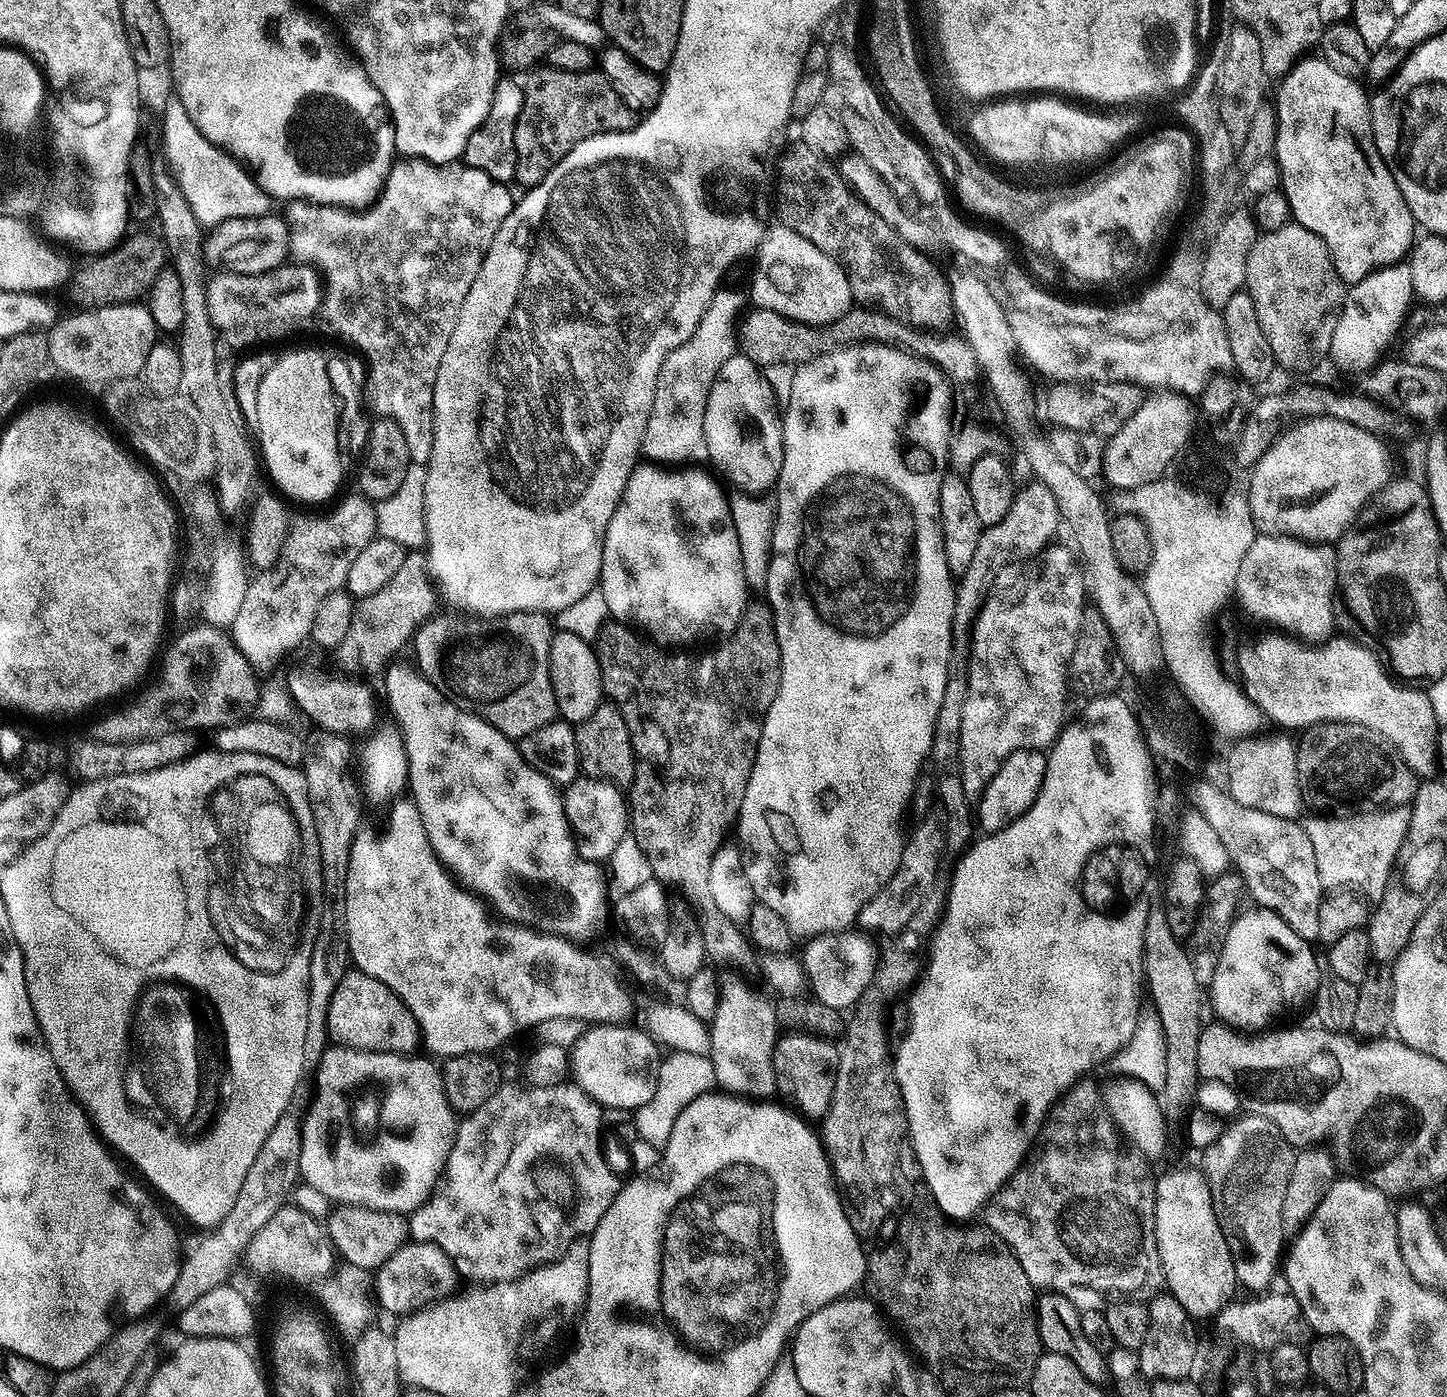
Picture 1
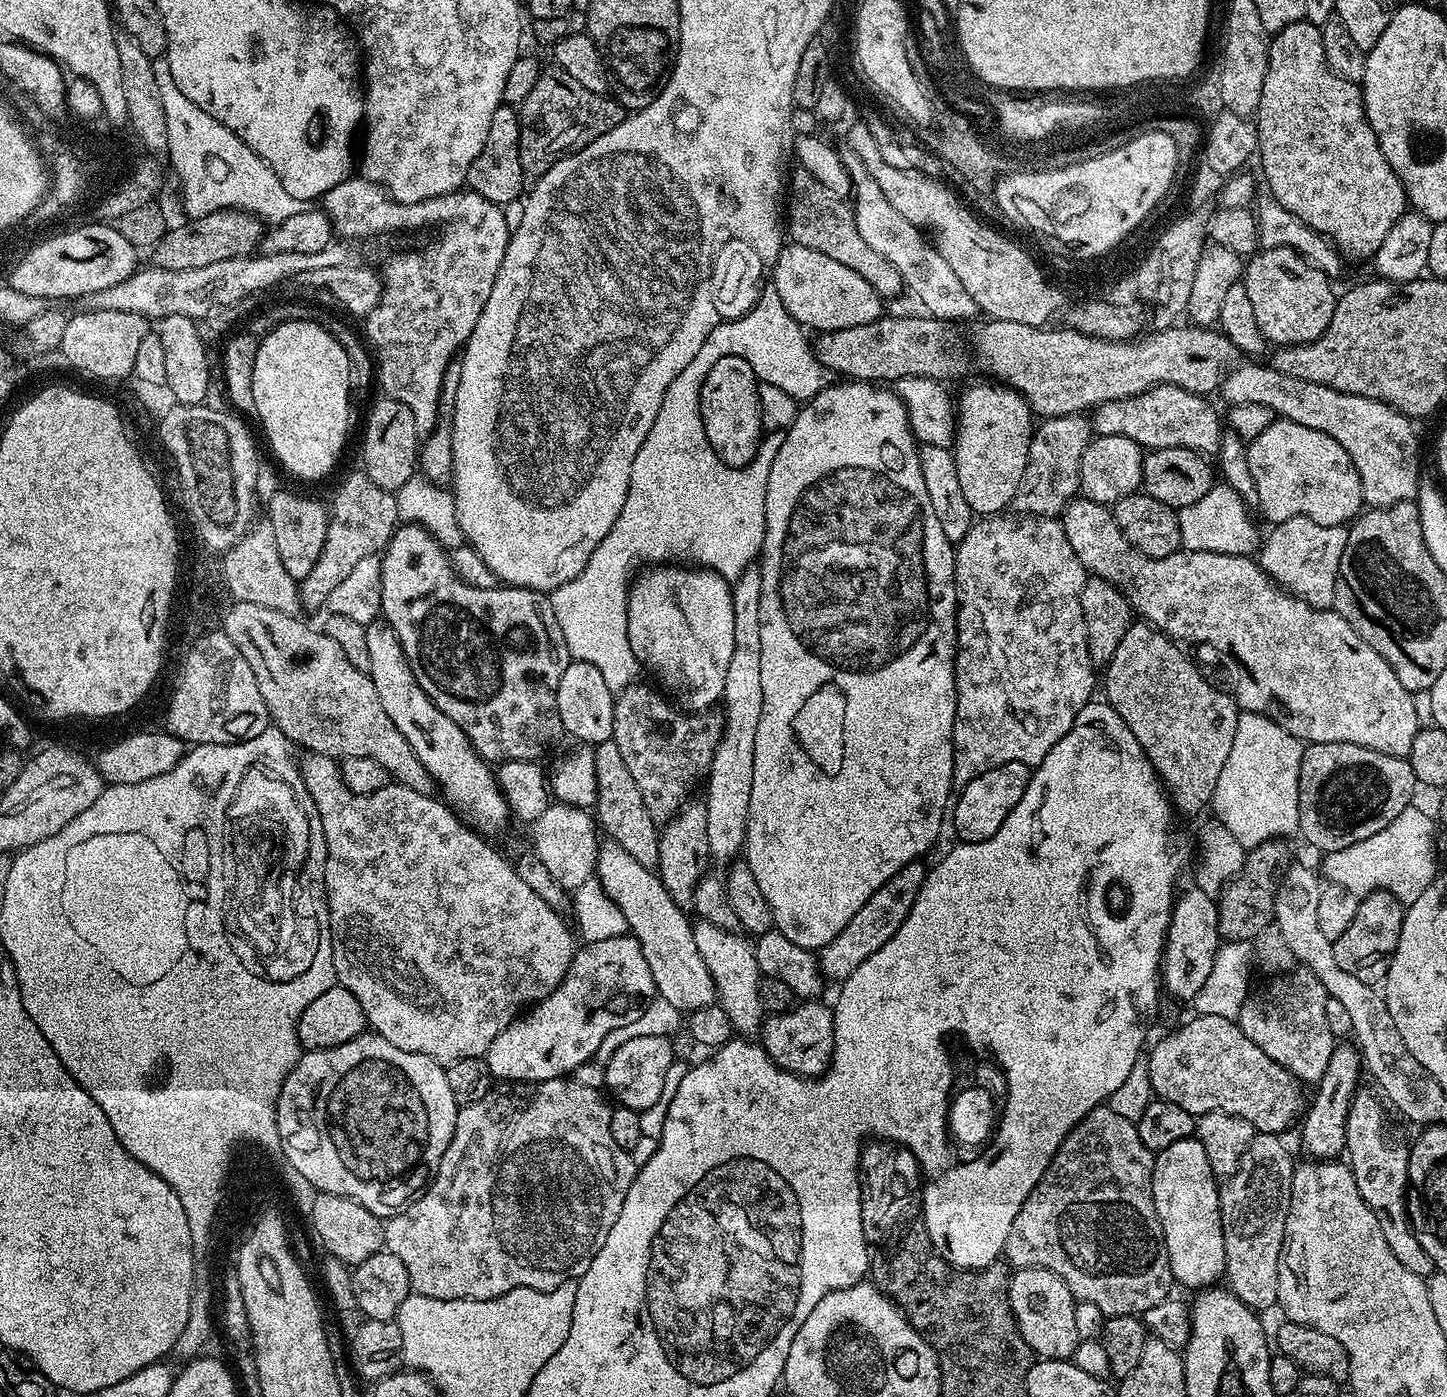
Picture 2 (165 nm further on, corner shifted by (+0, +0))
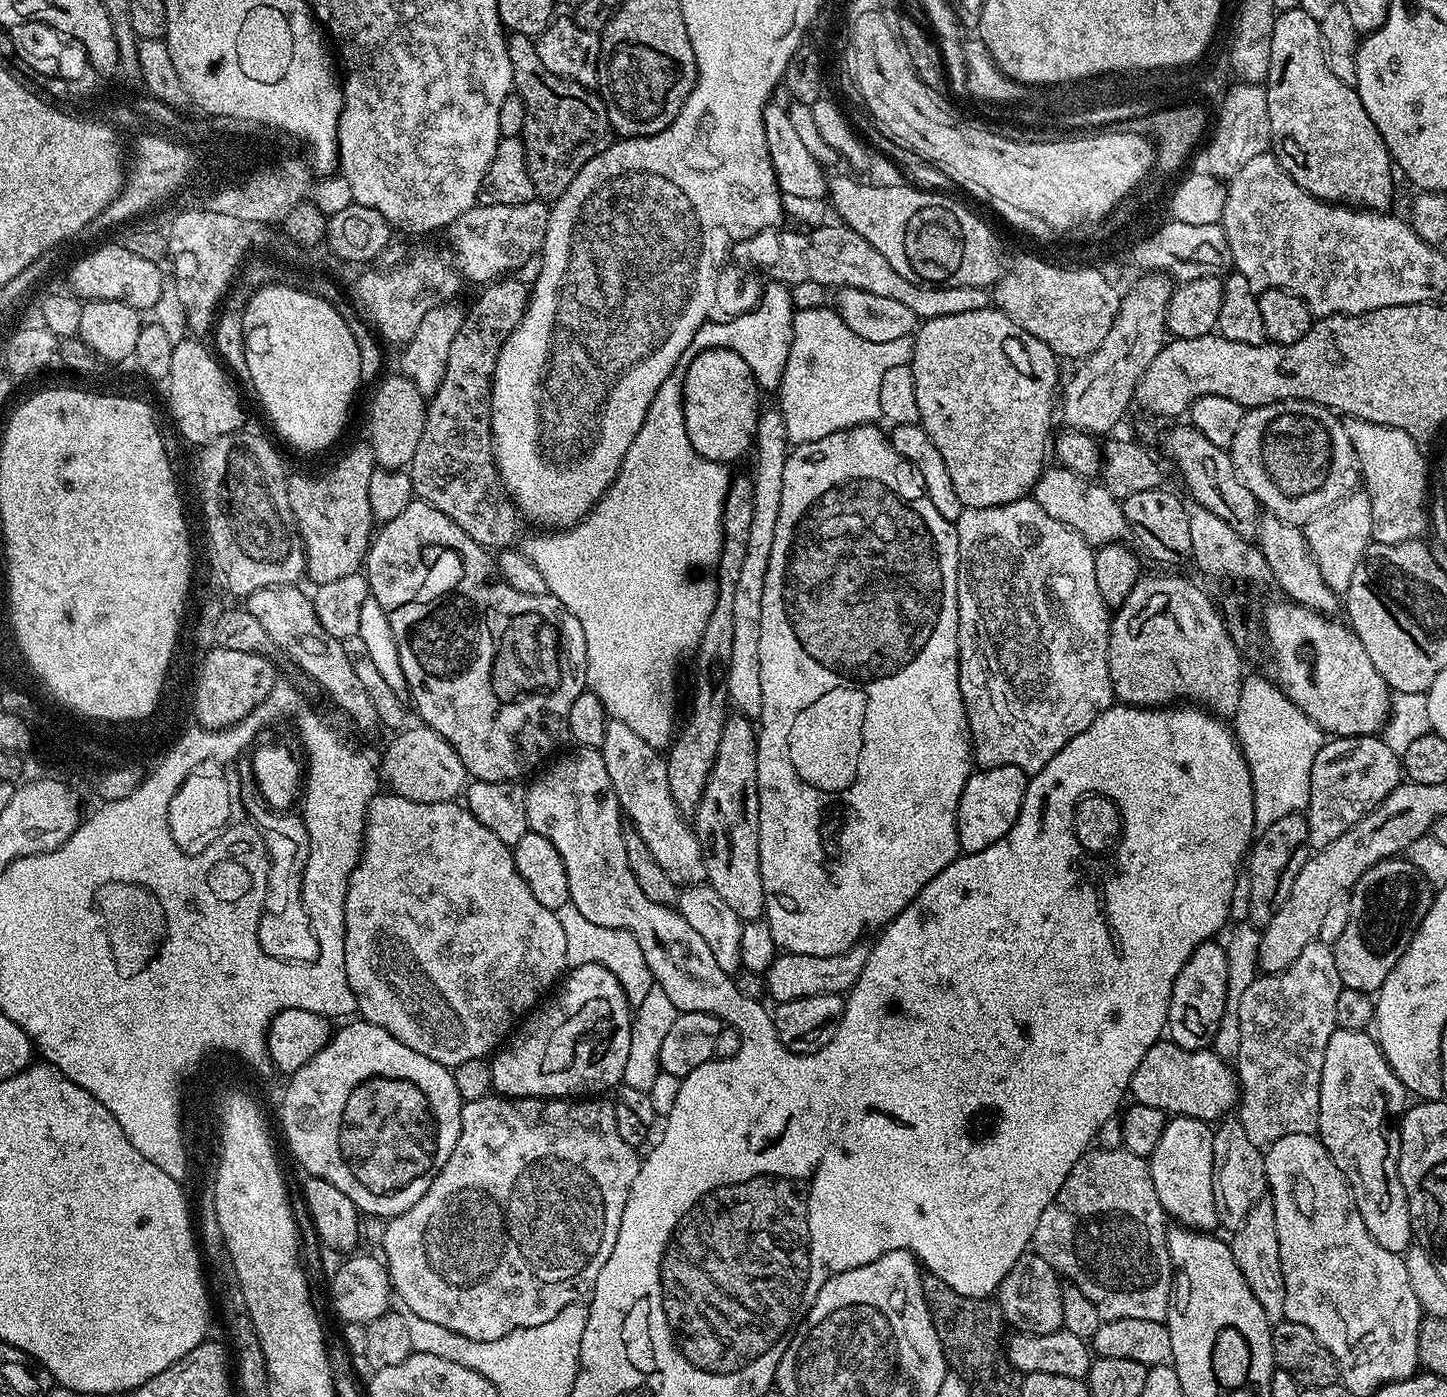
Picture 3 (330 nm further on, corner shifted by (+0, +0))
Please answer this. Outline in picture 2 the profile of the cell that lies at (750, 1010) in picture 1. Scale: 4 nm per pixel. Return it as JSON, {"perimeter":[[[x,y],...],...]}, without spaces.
{"perimeter":[[[700,922],[692,929],[694,946],[698,946],[698,954],[706,962],[710,970],[710,978],[714,980],[718,1004],[728,1015],[733,1029],[740,1034],[752,1034],[761,1027],[762,1009],[758,998],[761,971],[756,961],[756,950],[751,943],[743,940],[743,935],[722,930],[722,926],[714,926],[707,922]]]}

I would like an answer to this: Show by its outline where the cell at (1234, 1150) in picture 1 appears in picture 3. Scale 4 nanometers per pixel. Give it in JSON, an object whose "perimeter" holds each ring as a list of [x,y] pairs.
{"perimeter":[[[1271,1199],[1259,1200],[1250,1214],[1246,1214],[1244,1225],[1231,1233],[1230,1247],[1234,1262],[1238,1262],[1238,1270],[1242,1270],[1242,1278],[1246,1278],[1246,1286],[1250,1286],[1254,1298],[1258,1298],[1258,1306],[1262,1306],[1262,1314],[1266,1314],[1269,1324],[1279,1324],[1285,1319],[1286,1286],[1278,1254],[1278,1226]]]}

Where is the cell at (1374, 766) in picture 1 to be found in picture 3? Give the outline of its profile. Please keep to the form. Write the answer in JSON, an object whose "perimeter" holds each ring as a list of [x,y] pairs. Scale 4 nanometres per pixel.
{"perimeter":[[[1379,735],[1338,736],[1329,739],[1318,750],[1314,766],[1310,766],[1310,802],[1308,817],[1308,847],[1315,850],[1330,846],[1346,830],[1353,828],[1366,814],[1373,812],[1402,782],[1402,760]]]}

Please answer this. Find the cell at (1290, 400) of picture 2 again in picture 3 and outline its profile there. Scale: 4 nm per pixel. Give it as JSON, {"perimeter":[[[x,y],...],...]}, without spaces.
{"perimeter":[[[1351,418],[1343,421],[1346,434],[1350,436],[1350,446],[1354,446],[1354,454],[1356,460],[1360,463],[1360,478],[1362,481],[1363,491],[1368,494],[1368,501],[1370,502],[1370,510],[1372,511],[1372,539],[1377,544],[1401,544],[1407,540],[1415,540],[1423,537],[1426,532],[1426,498],[1424,502],[1424,495],[1428,492],[1428,468],[1424,465],[1424,456],[1420,453],[1421,445],[1410,434],[1406,434],[1406,430],[1395,428],[1394,426],[1382,426],[1374,422],[1366,422],[1365,420],[1354,420]]]}

